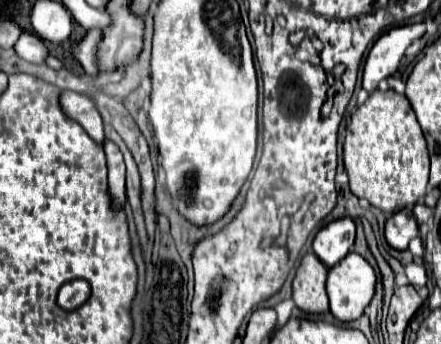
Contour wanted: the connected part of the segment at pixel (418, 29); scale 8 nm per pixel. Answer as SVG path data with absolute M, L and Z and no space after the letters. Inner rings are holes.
M411 23L389 29L383 33L371 47L365 67L363 67L363 89L375 91L379 81L393 75L403 59L405 49L413 39L419 39L425 33L425 23Z

